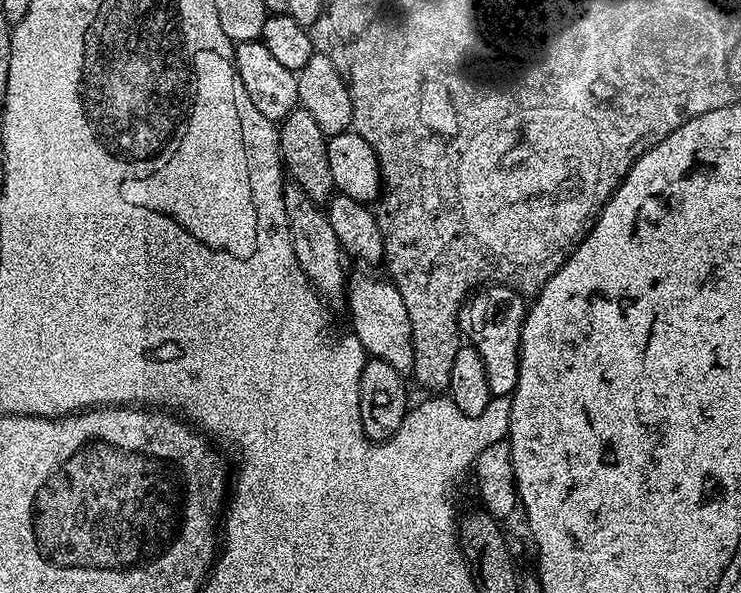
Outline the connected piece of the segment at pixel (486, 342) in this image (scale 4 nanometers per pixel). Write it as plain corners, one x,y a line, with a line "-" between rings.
489,284
481,287
471,293
460,306
460,330
463,339
478,350
478,356
482,358
482,366
486,366
486,382
490,382
493,396
511,397
512,391
516,389
520,369
520,339
525,315
525,297
512,288
507,288
505,284

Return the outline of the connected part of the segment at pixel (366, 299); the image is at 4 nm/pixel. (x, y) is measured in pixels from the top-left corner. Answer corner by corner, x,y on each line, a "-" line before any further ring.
358,268
353,275
349,275
346,282
346,301
348,300
352,334
362,342
367,355
386,361
403,376
409,375
414,364
414,346
406,304
393,282
370,272
373,271

